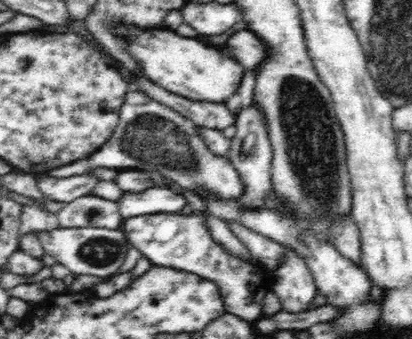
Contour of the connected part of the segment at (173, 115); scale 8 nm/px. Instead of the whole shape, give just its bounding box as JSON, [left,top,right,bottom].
[49,88,244,201]

